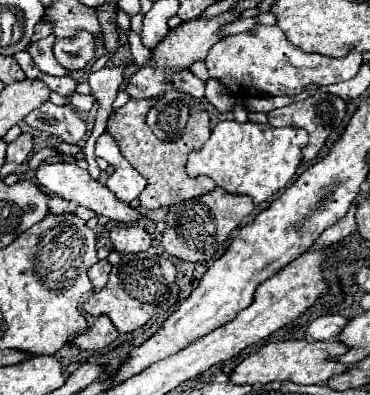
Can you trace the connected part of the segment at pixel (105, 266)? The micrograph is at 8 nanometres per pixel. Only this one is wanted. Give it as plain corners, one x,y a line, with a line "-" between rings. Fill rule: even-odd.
100,260
88,270
88,276
90,276
92,284
94,284
94,292
100,292
106,286
110,270
112,270
112,264
108,260

